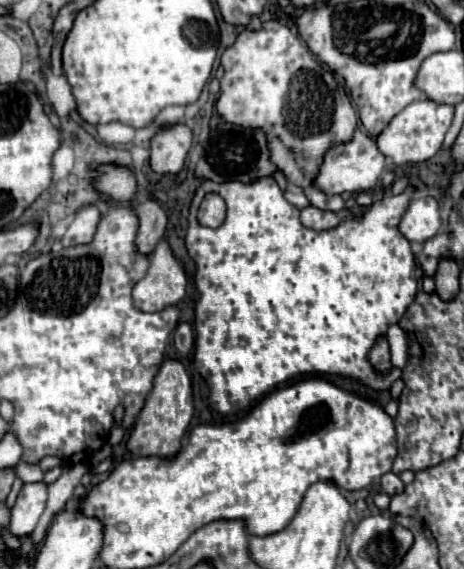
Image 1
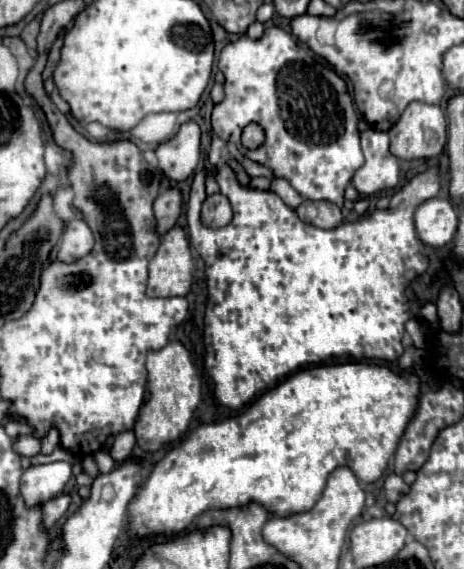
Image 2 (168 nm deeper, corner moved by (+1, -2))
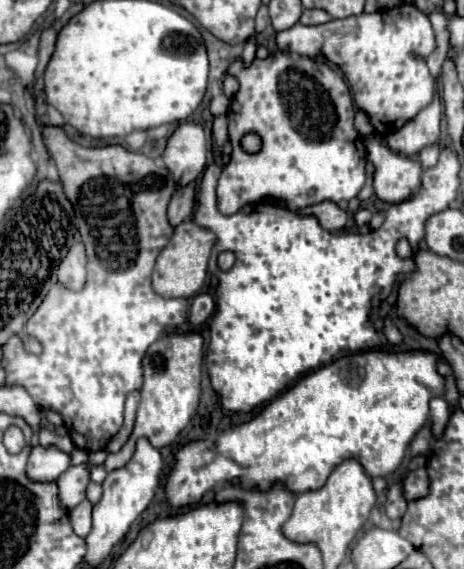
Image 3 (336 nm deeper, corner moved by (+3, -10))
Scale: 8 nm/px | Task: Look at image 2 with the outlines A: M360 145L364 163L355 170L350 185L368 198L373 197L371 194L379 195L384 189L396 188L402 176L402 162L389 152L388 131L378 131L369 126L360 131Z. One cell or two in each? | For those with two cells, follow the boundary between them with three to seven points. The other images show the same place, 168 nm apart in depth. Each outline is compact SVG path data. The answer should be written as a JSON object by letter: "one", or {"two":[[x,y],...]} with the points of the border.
{"A":"one"}

